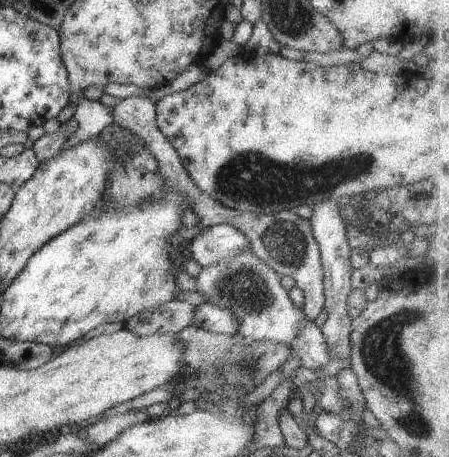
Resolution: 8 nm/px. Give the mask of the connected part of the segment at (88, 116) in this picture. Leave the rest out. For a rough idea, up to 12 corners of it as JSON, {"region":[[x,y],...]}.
{"region":[[80,95],[79,126],[63,150],[98,136],[114,123],[113,108]]}

